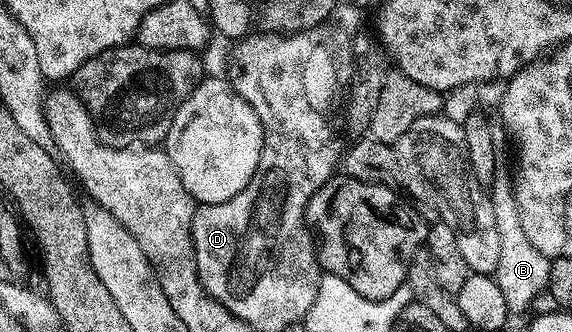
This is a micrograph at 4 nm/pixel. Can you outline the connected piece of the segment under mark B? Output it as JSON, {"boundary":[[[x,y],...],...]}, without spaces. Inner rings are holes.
{"boundary":[[[505,166],[497,169],[492,175],[489,193],[501,244],[499,264],[493,277],[499,290],[502,291],[503,298],[506,299],[510,315],[528,313],[538,295],[548,289],[550,257],[539,253],[539,250],[528,241],[527,234],[523,231],[522,219],[519,217],[515,180],[510,169],[508,171]]]}

